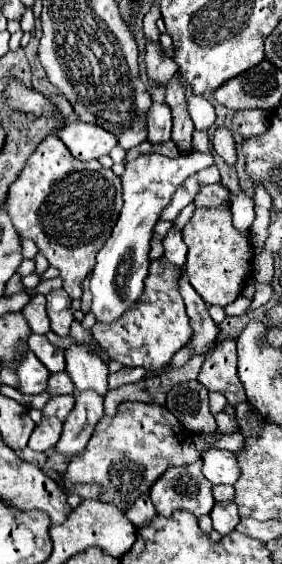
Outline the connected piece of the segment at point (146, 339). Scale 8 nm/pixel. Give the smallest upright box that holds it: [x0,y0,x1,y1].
[92,256,192,370]

